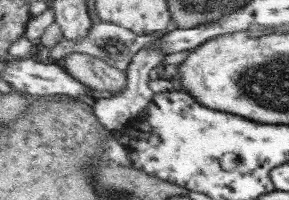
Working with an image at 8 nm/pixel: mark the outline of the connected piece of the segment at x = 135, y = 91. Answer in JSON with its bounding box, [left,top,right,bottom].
[91,41,167,131]

